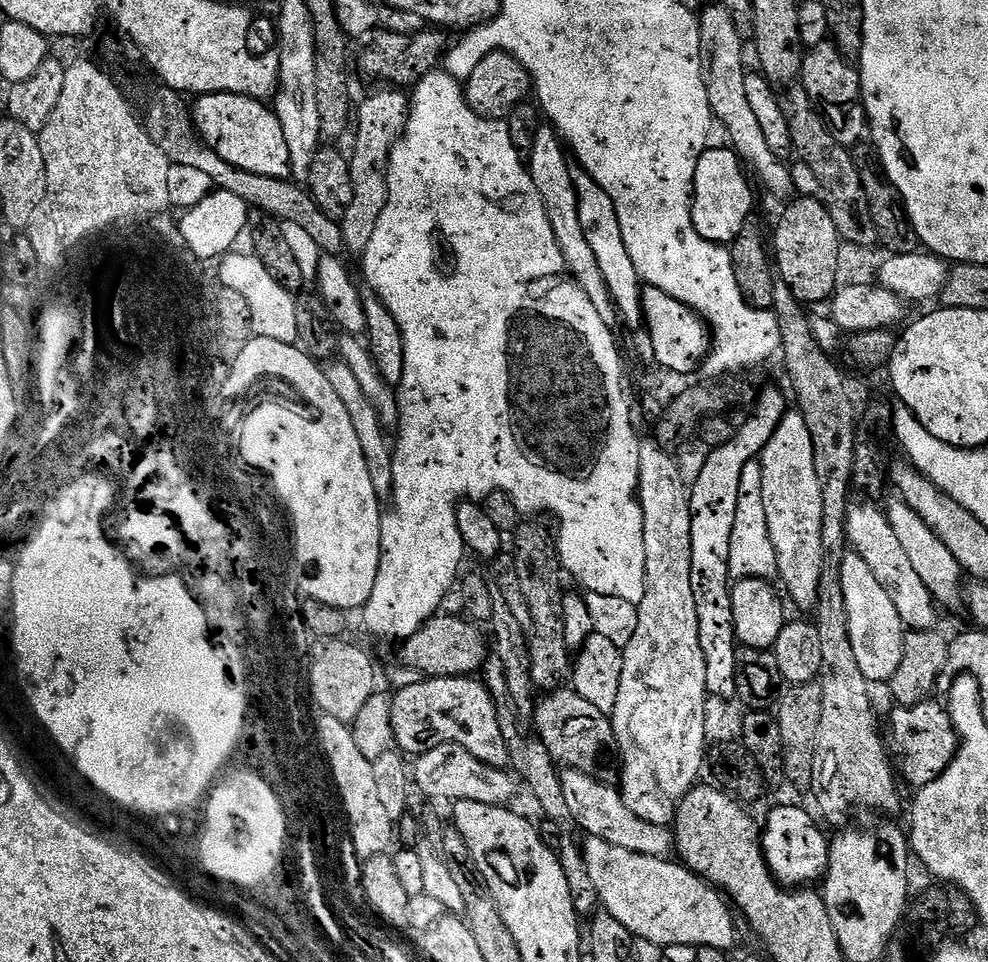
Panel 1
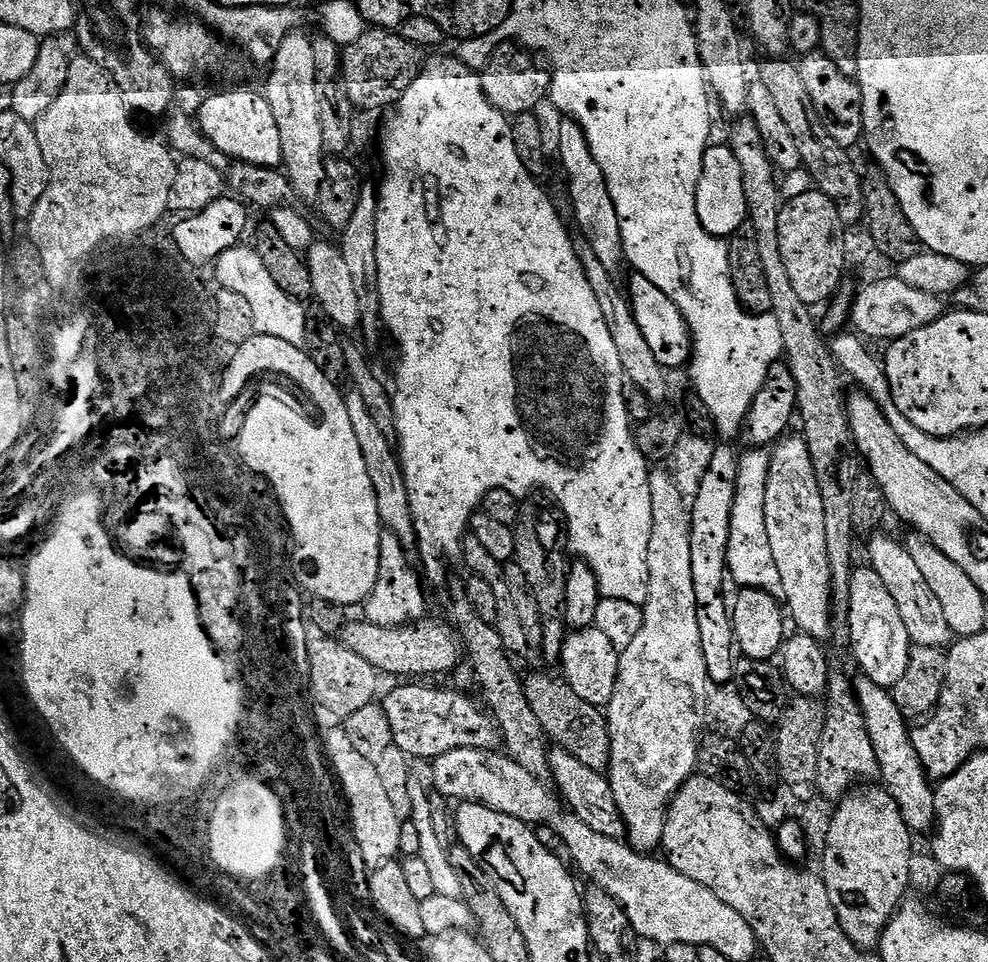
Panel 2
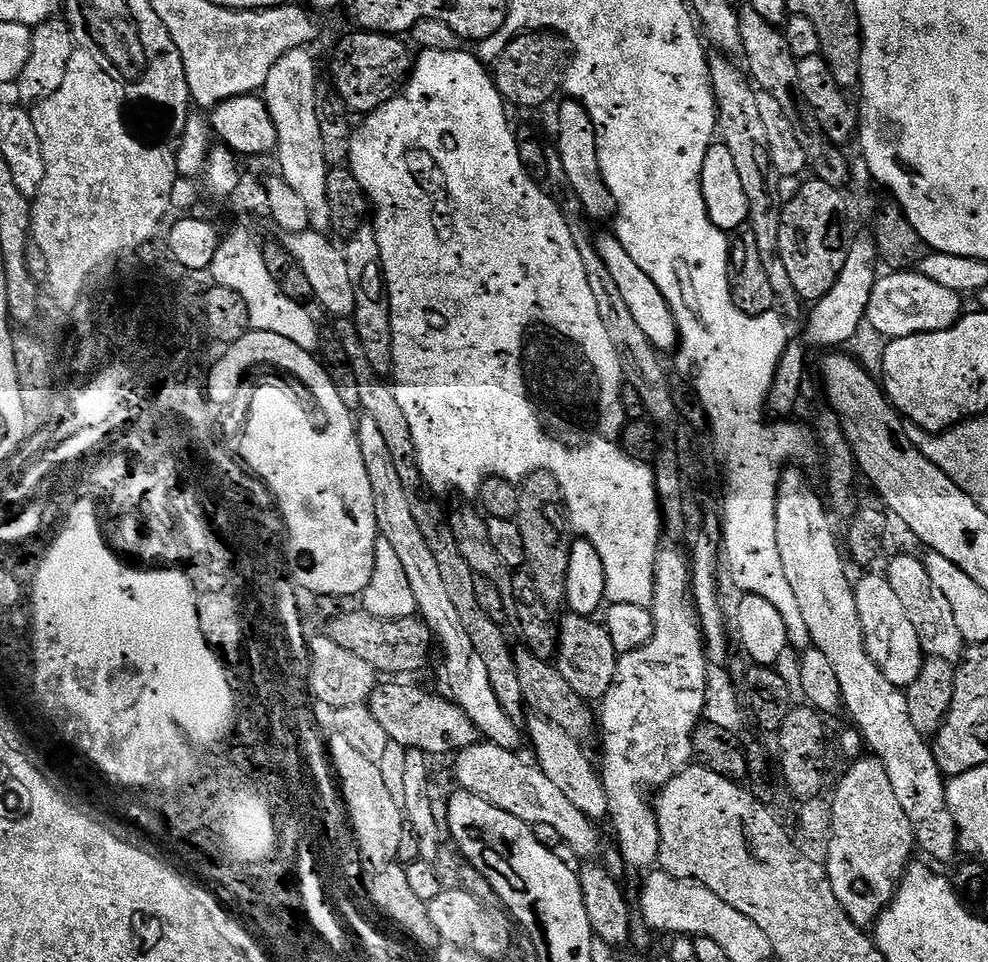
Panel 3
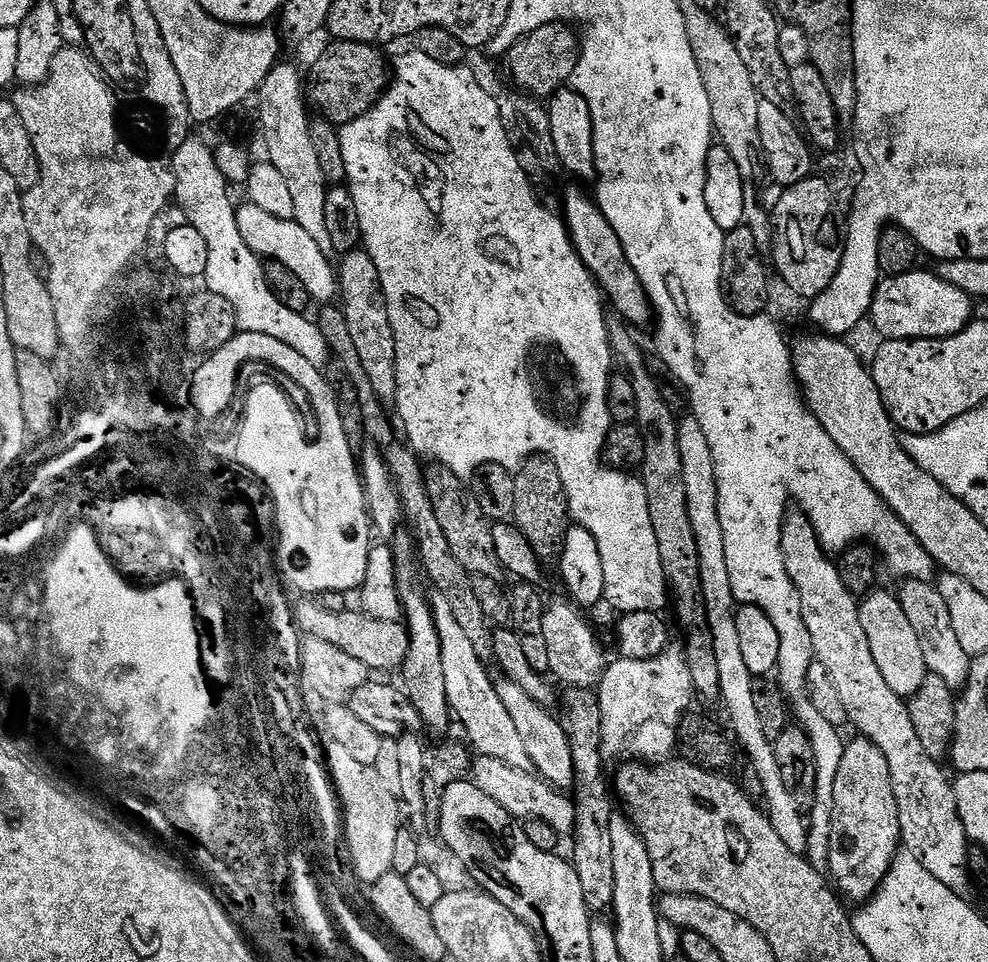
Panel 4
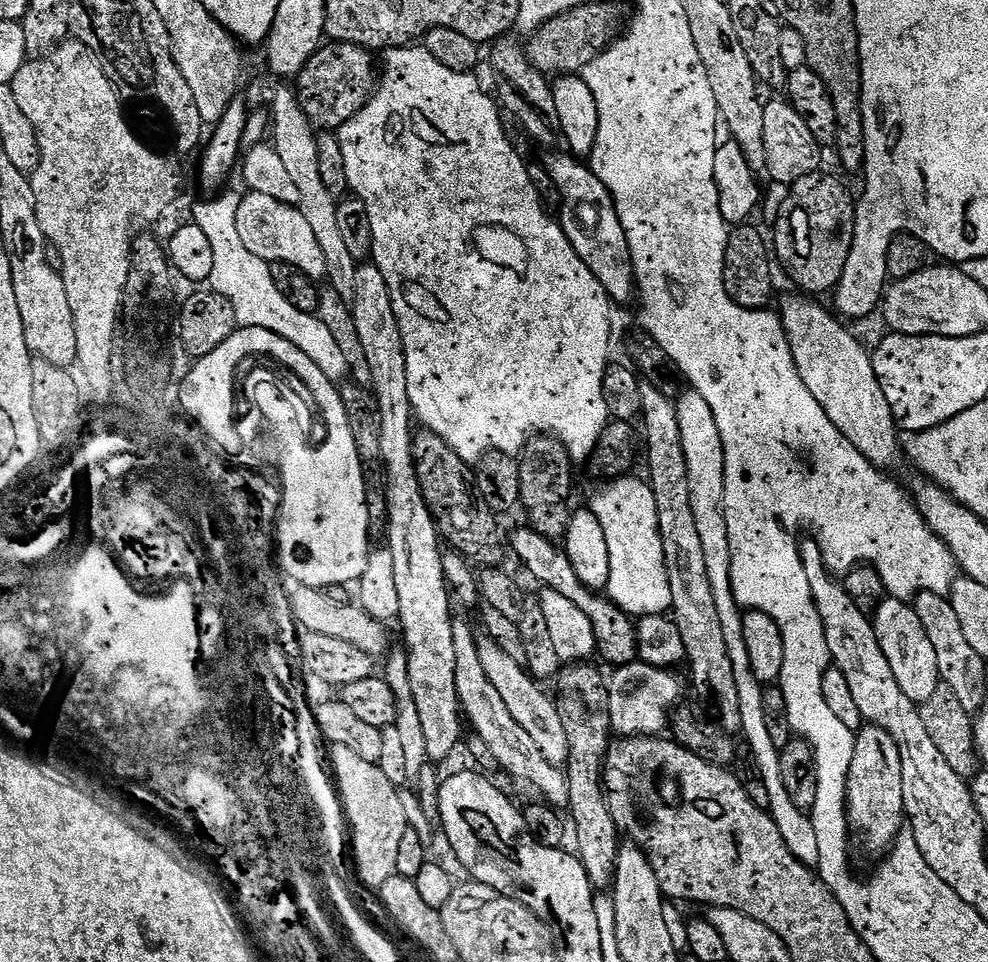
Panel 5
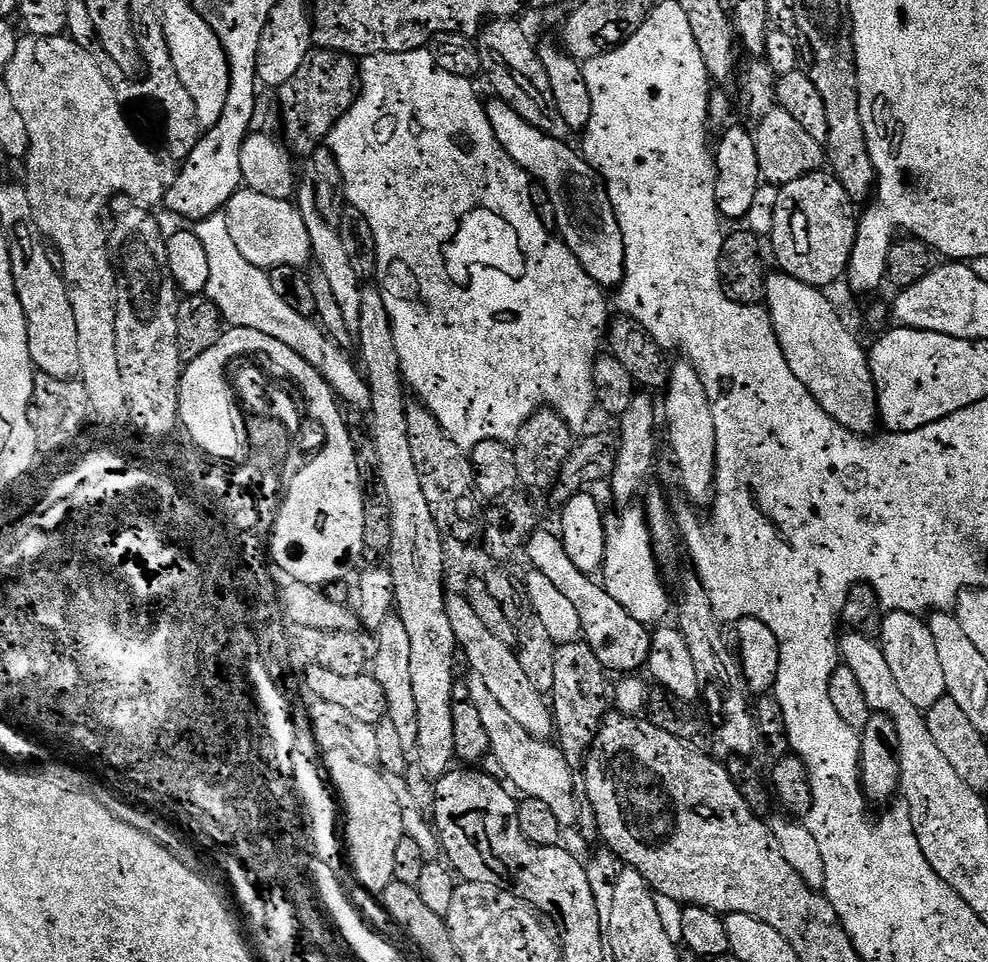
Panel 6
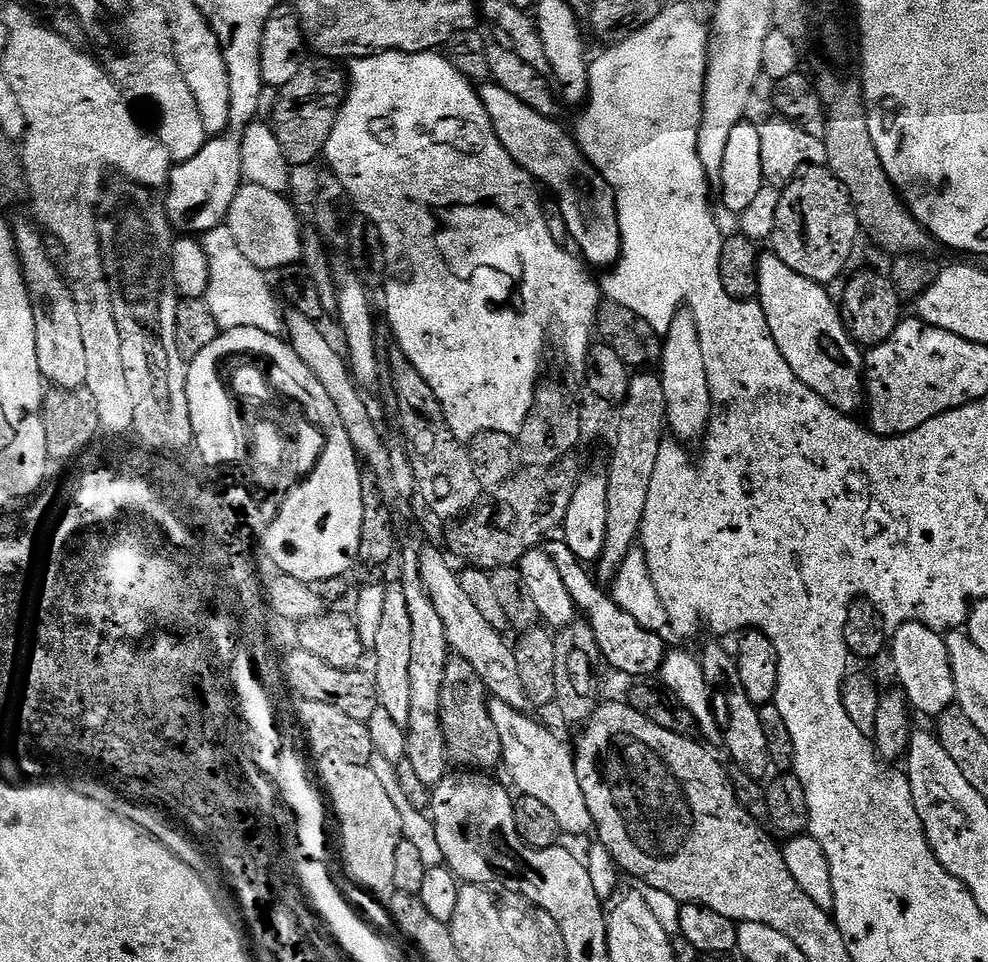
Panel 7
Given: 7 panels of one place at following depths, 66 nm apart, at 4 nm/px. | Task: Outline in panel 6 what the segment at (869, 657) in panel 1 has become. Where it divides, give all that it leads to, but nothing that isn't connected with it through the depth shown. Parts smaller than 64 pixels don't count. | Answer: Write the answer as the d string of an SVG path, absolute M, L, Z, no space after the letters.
M888 612L880 626L878 643L884 651L886 666L890 666L894 674L894 682L898 682L898 690L902 690L913 706L926 710L946 695L946 678L934 646L934 634L930 634L927 623L919 615Z

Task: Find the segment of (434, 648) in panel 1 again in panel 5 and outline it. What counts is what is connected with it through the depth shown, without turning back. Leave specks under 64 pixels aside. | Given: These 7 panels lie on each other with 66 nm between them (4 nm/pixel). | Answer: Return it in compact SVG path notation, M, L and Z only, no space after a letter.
M288 580L286 584L288 601L292 607L292 619L303 631L314 634L327 634L330 638L339 638L341 642L350 642L354 650L362 650L367 656L380 658L389 651L388 628L383 620L376 620L369 612L364 611L359 603L348 605L334 602L324 593L323 588L311 588L299 584L297 580Z

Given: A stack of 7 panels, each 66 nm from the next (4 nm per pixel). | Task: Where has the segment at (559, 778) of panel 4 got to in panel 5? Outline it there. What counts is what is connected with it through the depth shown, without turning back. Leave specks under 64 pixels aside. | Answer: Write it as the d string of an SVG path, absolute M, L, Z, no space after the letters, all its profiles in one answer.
M484 634L476 641L478 648L478 662L482 664L482 670L486 672L486 678L494 690L498 690L498 698L506 704L506 710L510 710L510 718L530 734L534 746L546 758L546 762L557 766L568 763L568 747L566 746L566 734L562 731L562 720L558 718L556 701L551 695L543 692L541 685L526 671L525 665L517 657L506 654L502 646L498 646Z

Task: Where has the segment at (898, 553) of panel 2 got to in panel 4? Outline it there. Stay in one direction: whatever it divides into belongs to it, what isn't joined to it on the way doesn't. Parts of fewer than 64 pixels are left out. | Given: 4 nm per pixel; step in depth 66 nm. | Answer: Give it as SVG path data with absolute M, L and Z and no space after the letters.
M905 579L901 584L904 585L898 591L898 599L902 610L906 610L906 618L910 618L910 626L914 626L914 634L918 634L918 642L922 642L922 658L926 658L929 673L942 678L953 690L962 690L968 684L972 660L966 650L962 650L962 642L958 642L946 598L942 598L939 587L932 580Z

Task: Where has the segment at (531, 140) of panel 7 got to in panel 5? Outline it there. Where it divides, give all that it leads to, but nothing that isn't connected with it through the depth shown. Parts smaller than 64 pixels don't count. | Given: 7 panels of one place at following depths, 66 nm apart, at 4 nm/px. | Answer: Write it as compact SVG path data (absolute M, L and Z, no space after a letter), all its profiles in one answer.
M560 150L545 156L548 156L544 160L548 176L552 179L553 186L560 191L558 223L570 246L574 246L574 254L578 254L578 258L586 262L590 274L594 274L594 278L602 282L602 290L606 290L613 305L628 304L631 300L633 303L637 295L636 271L632 268L626 230L622 230L616 207L612 205L612 196L604 183L593 174L591 167L577 157Z

